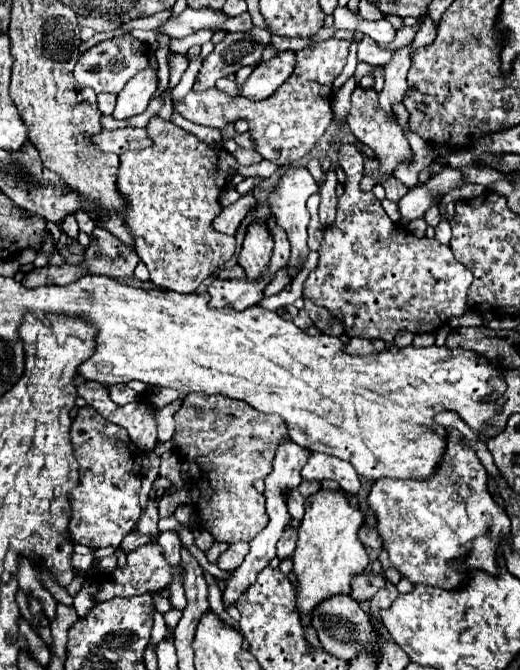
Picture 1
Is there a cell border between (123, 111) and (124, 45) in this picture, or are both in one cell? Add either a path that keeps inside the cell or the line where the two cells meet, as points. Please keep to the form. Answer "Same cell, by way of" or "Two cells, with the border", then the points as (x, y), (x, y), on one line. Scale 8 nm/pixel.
Two cells, with the border (117, 95), (135, 74), (145, 70), (149, 65)

